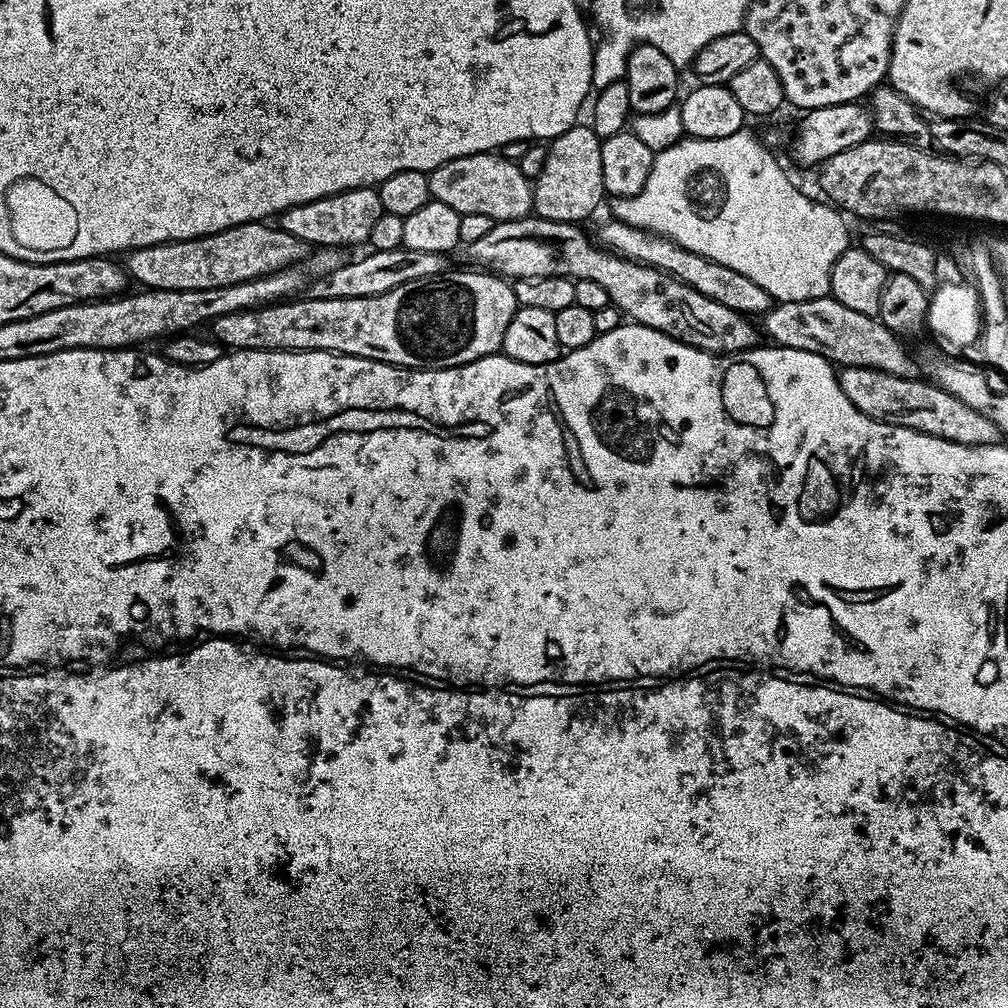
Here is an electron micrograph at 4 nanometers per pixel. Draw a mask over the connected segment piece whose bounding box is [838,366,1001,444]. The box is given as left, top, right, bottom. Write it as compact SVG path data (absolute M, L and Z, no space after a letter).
M862 366L841 367L838 375L842 394L846 394L846 398L850 398L850 402L854 402L854 406L858 406L858 410L871 420L906 426L915 432L959 444L995 444L1001 439L998 426L994 426L990 418L978 414L978 410L970 410L966 402L954 398L954 394L946 394L946 390L927 379L898 378L894 374Z

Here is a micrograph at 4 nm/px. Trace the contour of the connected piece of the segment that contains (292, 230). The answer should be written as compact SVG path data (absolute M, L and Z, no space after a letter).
M355 188L339 192L326 198L318 198L314 202L306 202L302 206L288 208L280 213L278 226L286 230L286 234L294 234L304 245L316 244L317 249L343 249L344 244L364 244L370 238L370 230L374 230L378 218L385 210L376 188Z

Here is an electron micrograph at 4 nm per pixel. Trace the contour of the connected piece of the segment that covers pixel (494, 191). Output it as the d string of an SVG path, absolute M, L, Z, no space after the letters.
M479 152L454 158L428 173L433 200L446 202L450 210L466 214L486 214L494 222L522 220L534 212L532 204L533 181L522 174L519 163L507 160L496 152Z

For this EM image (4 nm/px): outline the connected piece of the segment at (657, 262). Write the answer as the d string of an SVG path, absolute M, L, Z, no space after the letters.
M608 218L608 221L600 228L598 240L603 247L617 256L625 256L627 260L637 260L651 268L662 270L698 290L698 294L706 294L706 298L714 298L714 302L722 302L722 306L730 306L730 310L741 312L749 318L763 317L765 312L773 306L773 298L753 282L746 278L746 274L738 274L738 270L730 270L730 266L722 266L710 258L702 258L702 254L694 254L692 250L686 250L675 244L670 238L656 236L647 228L635 228L629 224L623 224L621 220Z

